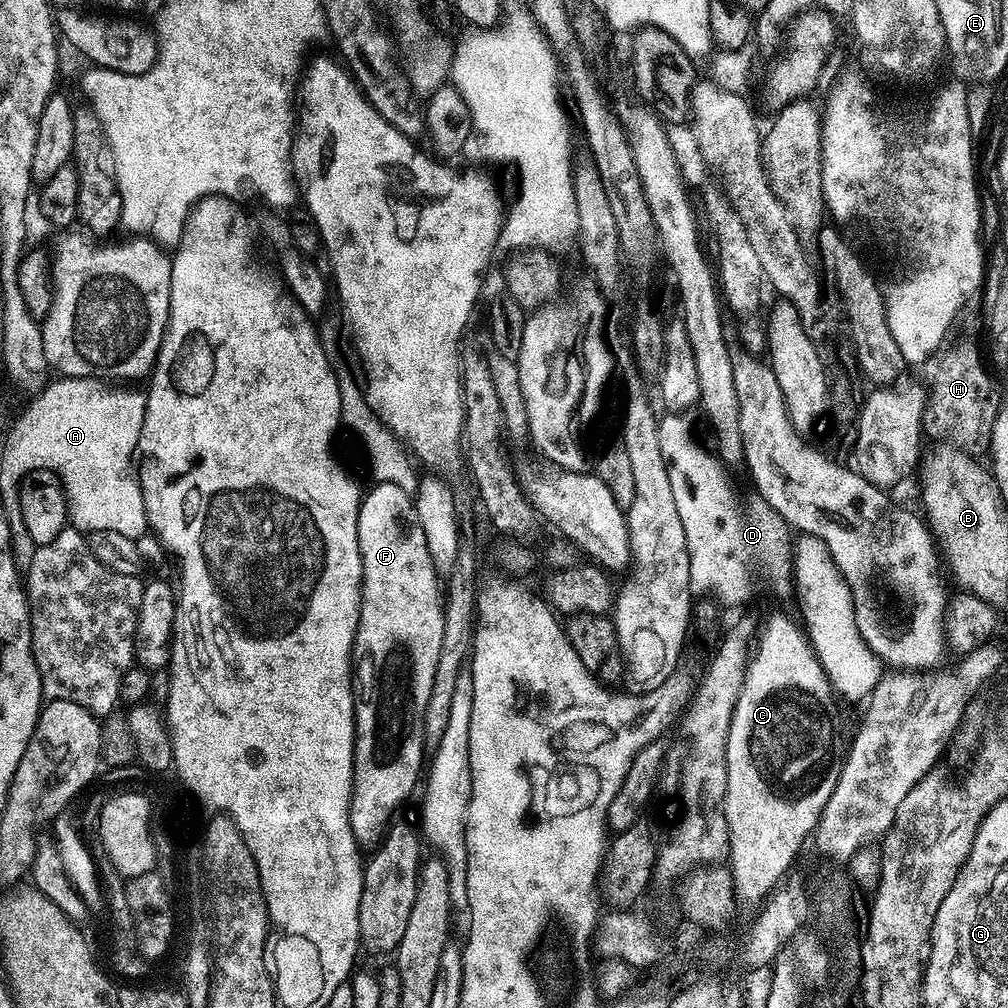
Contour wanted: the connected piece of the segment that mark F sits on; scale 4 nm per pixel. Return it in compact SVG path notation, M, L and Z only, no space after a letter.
M376 484L372 486L372 489L367 489L366 495L360 501L360 513L358 514L358 546L360 547L360 557L362 558L362 582L360 583L360 617L358 618L358 626L356 627L356 643L354 645L354 707L356 710L356 746L352 749L352 803L348 805L348 821L352 827L352 833L356 839L357 845L365 846L364 844L372 844L372 846L379 845L380 841L384 839L389 827L392 815L396 812L396 807L411 794L416 788L416 783L421 783L422 770L420 774L420 767L422 769L426 764L426 751L424 746L423 736L423 722L424 722L424 711L426 710L427 703L430 702L431 687L434 686L435 680L435 668L438 666L439 652L442 650L443 640L443 620L444 620L444 600L442 599L442 580L438 575L438 569L436 564L433 562L430 556L430 550L428 549L428 542L424 537L424 530L422 528L422 522L418 518L416 513L416 506L413 497L406 490L402 490L398 486L393 484Z

